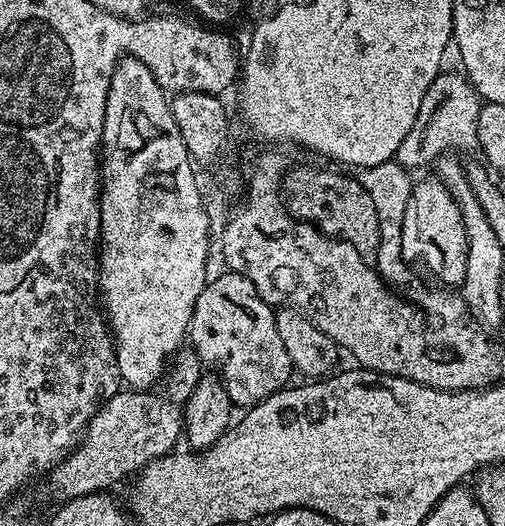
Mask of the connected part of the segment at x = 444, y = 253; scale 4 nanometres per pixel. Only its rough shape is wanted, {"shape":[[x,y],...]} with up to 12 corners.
{"shape":[[436,176],[417,181],[405,259],[456,288],[466,274],[462,214]]}

